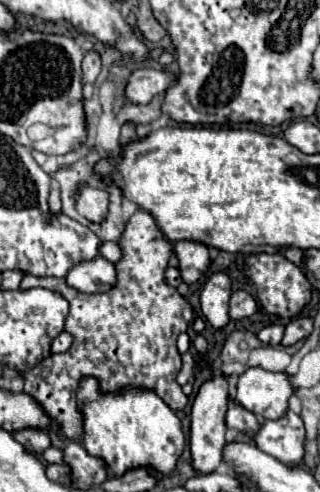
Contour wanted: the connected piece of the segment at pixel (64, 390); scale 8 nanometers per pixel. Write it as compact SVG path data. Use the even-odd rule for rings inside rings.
M137 208L129 218L127 228L119 240L123 258L117 264L117 284L105 294L85 294L67 286L65 278L55 276L31 276L25 274L19 288L51 288L63 294L69 302L69 314L65 330L73 334L73 344L63 354L51 354L47 358L47 370L43 364L25 372L25 392L31 394L43 410L53 418L59 434L75 440L83 438L83 416L77 408L75 388L83 376L95 376L101 380L101 390L113 392L123 386L141 386L157 392L171 410L181 410L187 400L177 384L175 376L181 370L181 354L177 352L177 336L193 322L191 304L167 286L163 272L169 256L173 254L173 242L159 230L155 218Z

